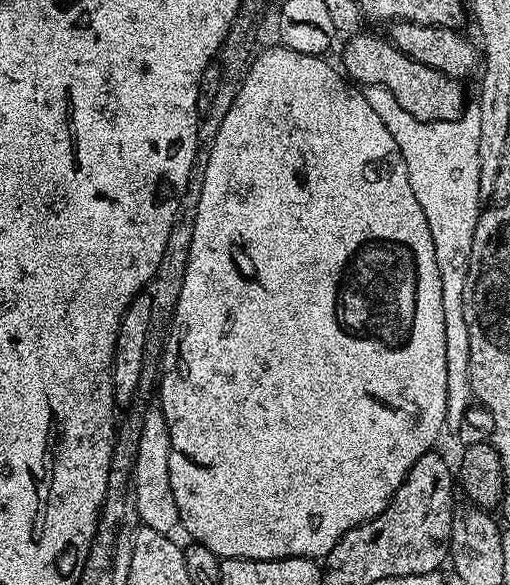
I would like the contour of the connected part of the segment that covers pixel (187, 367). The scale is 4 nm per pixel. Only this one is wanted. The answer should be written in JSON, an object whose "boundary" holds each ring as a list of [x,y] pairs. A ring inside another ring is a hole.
{"boundary":[[[271,47],[271,48],[268,48],[268,49],[263,49],[263,50],[261,50],[261,52],[259,52],[259,53],[258,53],[258,54],[257,54],[257,56],[255,56],[255,58],[254,58],[254,60],[253,60],[253,61],[251,61],[251,63],[250,63],[250,67],[249,67],[249,69],[247,69],[247,71],[246,71],[246,76],[245,76],[245,77],[243,77],[243,79],[242,79],[242,83],[241,83],[241,85],[239,85],[239,87],[238,87],[238,93],[237,93],[237,95],[236,95],[236,96],[234,96],[234,97],[233,97],[233,99],[232,99],[232,100],[231,100],[231,101],[230,101],[230,102],[229,102],[229,104],[227,104],[227,105],[230,105],[230,106],[228,106],[228,107],[227,107],[227,109],[226,109],[226,114],[224,114],[224,115],[223,115],[223,117],[222,117],[222,122],[220,122],[220,123],[219,123],[219,125],[218,125],[218,130],[216,130],[216,131],[215,131],[215,133],[214,133],[214,142],[212,142],[212,143],[211,143],[211,145],[210,145],[210,154],[208,154],[208,155],[207,155],[207,157],[206,157],[206,170],[204,170],[204,171],[203,171],[203,173],[202,173],[202,190],[200,190],[200,191],[199,191],[199,193],[198,193],[198,210],[196,210],[196,211],[195,211],[195,213],[194,213],[194,226],[192,226],[192,227],[191,227],[191,229],[190,229],[190,258],[188,258],[188,259],[187,259],[187,261],[186,261],[186,270],[184,270],[184,271],[183,271],[183,273],[182,273],[182,286],[180,286],[180,287],[179,287],[179,289],[178,289],[178,302],[176,302],[176,303],[175,303],[175,305],[174,305],[174,318],[172,318],[172,319],[171,319],[171,321],[170,321],[170,338],[168,338],[168,339],[167,339],[167,338],[165,338],[165,341],[164,341],[164,348],[163,348],[163,350],[162,350],[162,355],[161,355],[161,358],[160,358],[160,384],[159,384],[159,385],[158,385],[158,386],[157,386],[157,389],[156,389],[156,397],[157,397],[157,400],[158,400],[158,397],[159,397],[159,399],[160,399],[160,400],[162,400],[162,402],[160,402],[160,408],[161,408],[161,410],[162,410],[162,414],[163,414],[163,415],[164,415],[164,419],[165,419],[165,420],[166,420],[166,422],[167,422],[167,423],[168,423],[168,431],[169,431],[169,432],[170,432],[170,458],[169,458],[169,459],[168,459],[168,471],[169,471],[169,472],[170,472],[170,482],[171,482],[171,483],[172,483],[172,495],[176,495],[176,507],[177,507],[177,508],[178,508],[178,519],[179,519],[179,522],[180,522],[180,525],[181,525],[181,528],[182,528],[182,529],[183,529],[183,530],[184,530],[184,529],[185,529],[185,528],[186,528],[186,533],[187,533],[187,535],[188,535],[188,536],[190,536],[190,538],[189,538],[189,540],[190,540],[190,541],[191,541],[191,542],[194,542],[194,543],[197,543],[197,544],[199,544],[199,545],[203,545],[203,546],[204,546],[204,547],[208,547],[208,551],[212,551],[212,552],[213,552],[213,553],[215,553],[215,555],[217,555],[217,557],[218,557],[218,558],[219,558],[219,559],[221,559],[221,558],[223,558],[223,557],[243,557],[243,558],[244,558],[244,559],[252,559],[252,560],[253,560],[253,561],[275,561],[275,560],[276,560],[276,559],[284,559],[284,558],[285,558],[285,557],[308,557],[308,558],[311,558],[311,559],[325,559],[325,557],[326,557],[326,556],[327,556],[327,555],[329,555],[329,553],[330,553],[330,552],[331,552],[331,551],[332,551],[332,547],[336,547],[336,543],[337,543],[337,542],[338,542],[338,541],[339,541],[339,539],[341,539],[341,537],[342,537],[342,536],[343,536],[343,535],[344,535],[344,534],[345,534],[345,533],[347,533],[347,532],[348,532],[348,531],[352,531],[352,530],[353,530],[353,529],[354,529],[354,528],[356,528],[356,526],[357,526],[357,525],[363,525],[363,524],[364,524],[364,523],[365,523],[365,522],[366,522],[366,521],[370,521],[370,520],[372,520],[372,519],[373,519],[373,517],[375,517],[375,516],[376,516],[376,515],[380,515],[380,511],[384,511],[384,510],[385,510],[385,509],[386,509],[386,508],[387,508],[387,507],[389,507],[389,506],[390,506],[390,501],[391,501],[391,500],[392,500],[392,499],[393,499],[393,498],[394,498],[394,496],[395,496],[395,495],[396,495],[396,491],[397,491],[397,490],[398,490],[398,489],[399,489],[399,488],[400,488],[400,486],[402,486],[402,484],[403,484],[403,483],[404,483],[404,479],[405,479],[405,478],[406,478],[406,472],[407,472],[407,471],[408,471],[408,470],[409,470],[409,469],[410,469],[410,468],[411,468],[411,467],[412,467],[412,463],[416,463],[416,459],[420,459],[420,455],[424,455],[424,454],[425,454],[425,453],[428,453],[428,452],[431,452],[431,450],[433,450],[433,448],[434,448],[434,444],[435,444],[435,443],[436,443],[436,439],[437,439],[437,438],[438,438],[438,436],[439,436],[439,435],[440,435],[440,427],[441,427],[441,426],[442,426],[442,424],[443,424],[443,423],[444,423],[444,411],[445,411],[445,410],[446,410],[446,404],[447,404],[447,403],[448,403],[448,367],[447,367],[447,366],[446,366],[446,340],[445,340],[445,339],[444,339],[444,298],[443,298],[443,296],[442,296],[442,295],[440,295],[440,267],[436,267],[436,247],[432,247],[432,231],[428,231],[428,219],[424,219],[424,211],[420,211],[420,203],[416,203],[416,195],[415,195],[415,194],[414,194],[414,192],[413,192],[413,191],[412,191],[412,183],[408,183],[408,167],[407,167],[407,166],[406,166],[406,164],[405,164],[405,163],[404,163],[404,159],[403,159],[403,158],[402,158],[402,156],[401,156],[401,155],[400,155],[400,151],[399,151],[399,150],[398,150],[398,148],[397,148],[397,147],[396,147],[396,139],[392,139],[392,134],[391,134],[391,133],[389,133],[389,132],[388,132],[388,127],[384,127],[384,123],[383,123],[383,122],[382,122],[382,120],[381,120],[381,119],[380,119],[380,115],[376,115],[376,111],[372,111],[372,107],[368,107],[368,99],[367,99],[367,98],[366,98],[366,94],[365,94],[365,92],[363,92],[363,90],[362,90],[362,89],[361,89],[361,88],[358,88],[358,87],[355,87],[355,86],[354,86],[354,85],[353,85],[353,84],[351,84],[351,82],[350,82],[350,81],[349,81],[349,80],[347,80],[347,78],[346,78],[346,77],[345,77],[345,76],[343,76],[343,74],[342,74],[342,73],[341,73],[341,72],[339,72],[339,70],[338,70],[338,69],[337,69],[337,68],[335,68],[335,69],[336,69],[336,70],[334,70],[334,69],[333,69],[333,67],[332,67],[332,66],[330,66],[330,65],[329,65],[329,63],[328,63],[328,62],[326,62],[326,61],[325,61],[325,60],[326,60],[326,59],[327,59],[327,58],[326,58],[326,57],[325,57],[325,56],[322,56],[322,55],[319,55],[319,56],[316,56],[316,57],[313,57],[313,56],[312,56],[312,55],[308,55],[308,54],[307,54],[307,53],[301,53],[301,52],[300,52],[300,51],[292,51],[292,50],[291,50],[291,49],[287,49],[287,48],[285,48],[285,47]]]}

